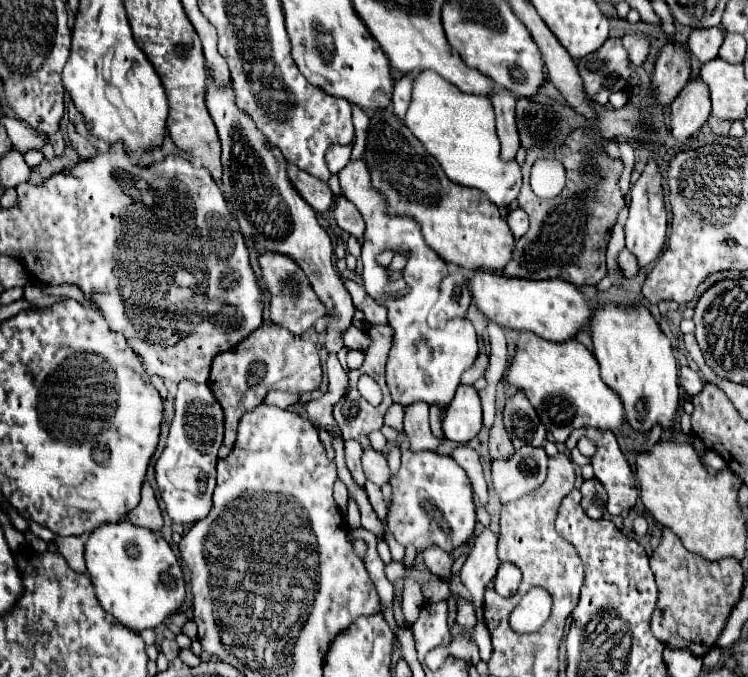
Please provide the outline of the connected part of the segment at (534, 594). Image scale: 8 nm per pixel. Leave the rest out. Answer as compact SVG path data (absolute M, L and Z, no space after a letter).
M532 589L528 591L518 607L510 615L510 627L520 633L534 633L542 627L544 621L548 621L548 615L552 611L552 597L548 591Z

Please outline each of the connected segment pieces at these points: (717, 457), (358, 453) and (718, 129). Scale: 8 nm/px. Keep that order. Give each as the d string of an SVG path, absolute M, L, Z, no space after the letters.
M709 450L699 457L704 465L708 465L708 467L715 471L722 470L727 466L720 453L714 450Z
M346 441L344 447L346 447L346 463L348 469L352 471L352 477L356 479L358 485L364 485L366 475L362 471L362 445L356 441Z
M710 117L710 119L708 119L708 125L710 125L710 127L712 127L712 132L714 135L728 135L729 134L729 130L731 127L732 122L730 121L730 119L716 119L716 117Z

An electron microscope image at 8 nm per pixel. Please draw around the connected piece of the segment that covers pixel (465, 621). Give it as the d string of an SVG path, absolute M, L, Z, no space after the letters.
M462 599L460 609L458 609L456 623L460 625L460 629L462 629L464 633L472 633L472 631L474 631L474 627L476 627L476 615L474 615L474 607L472 607L470 601Z

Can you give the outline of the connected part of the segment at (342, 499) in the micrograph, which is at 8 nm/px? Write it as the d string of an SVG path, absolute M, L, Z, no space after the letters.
M342 481L334 483L334 499L340 505L340 509L348 507L348 489L346 489L346 485Z

